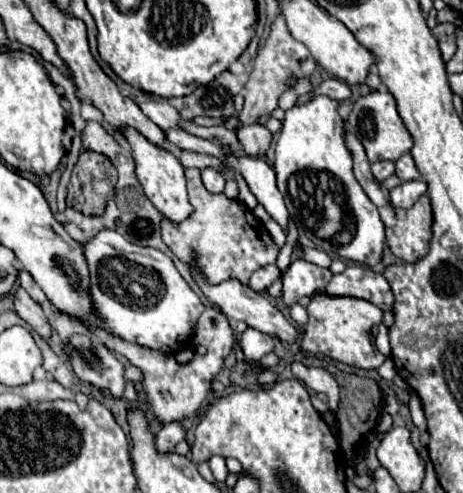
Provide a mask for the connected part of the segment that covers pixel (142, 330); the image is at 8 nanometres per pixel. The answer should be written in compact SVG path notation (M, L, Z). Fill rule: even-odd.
M100 230L82 244L90 270L92 312L116 336L166 354L176 354L192 336L204 304L178 274L172 260L148 246L136 246L116 230Z

